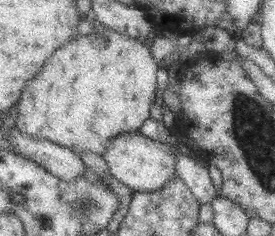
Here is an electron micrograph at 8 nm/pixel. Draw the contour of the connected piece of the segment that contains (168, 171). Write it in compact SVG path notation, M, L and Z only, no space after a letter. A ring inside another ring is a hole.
M140 132L118 135L103 153L109 174L135 192L153 192L163 188L171 180L178 180L175 153L168 144L146 138Z

